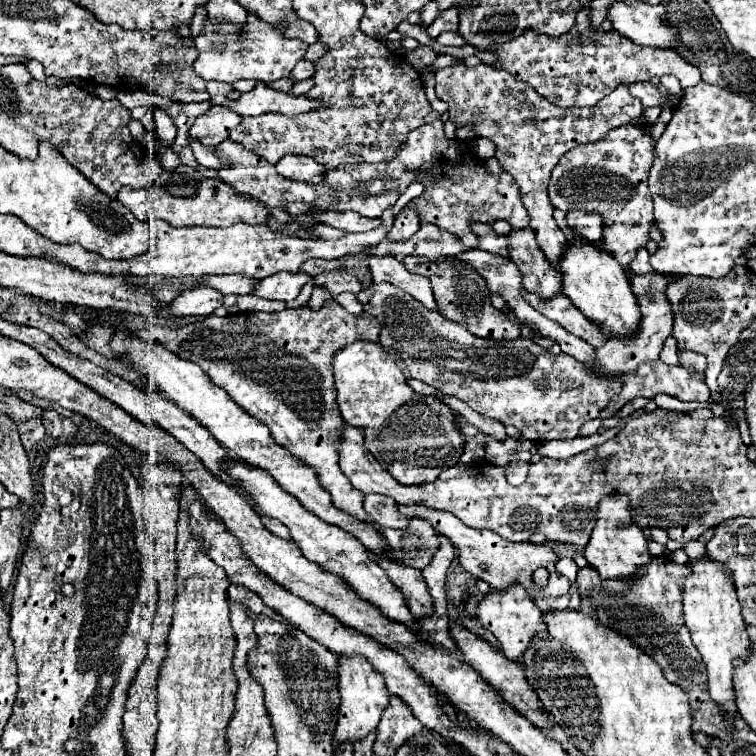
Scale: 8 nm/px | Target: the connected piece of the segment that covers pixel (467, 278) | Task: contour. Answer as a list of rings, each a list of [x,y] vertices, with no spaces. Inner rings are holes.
[[[403,257],[405,267],[411,273],[419,273],[427,279],[431,279],[435,301],[439,305],[439,313],[455,323],[463,323],[473,335],[479,335],[483,339],[495,339],[495,341],[513,341],[521,337],[521,327],[511,323],[507,315],[497,311],[489,301],[489,291],[483,279],[471,271],[471,267],[463,267],[463,263],[455,263],[455,259],[423,259],[423,257]]]

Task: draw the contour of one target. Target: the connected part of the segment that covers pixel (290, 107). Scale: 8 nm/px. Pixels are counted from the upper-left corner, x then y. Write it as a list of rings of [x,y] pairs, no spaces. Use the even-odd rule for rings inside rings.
[[[257,83],[257,87],[249,93],[243,93],[237,101],[225,101],[231,111],[239,115],[263,115],[263,113],[281,113],[287,117],[295,117],[299,113],[307,113],[313,109],[325,107],[323,103],[309,99],[307,95],[289,95],[281,91],[269,89],[265,83]]]

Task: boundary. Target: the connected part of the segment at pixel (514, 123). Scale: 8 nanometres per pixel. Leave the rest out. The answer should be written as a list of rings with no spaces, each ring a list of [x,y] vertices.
[[[465,63],[439,69],[435,73],[435,93],[449,105],[449,119],[457,127],[473,123],[477,137],[487,137],[495,143],[495,157],[517,181],[521,201],[531,215],[529,227],[535,231],[539,247],[545,251],[551,265],[559,267],[565,247],[565,233],[557,227],[553,207],[547,197],[551,171],[573,147],[581,143],[595,143],[611,129],[629,125],[631,119],[637,119],[643,113],[641,101],[629,93],[629,87],[617,87],[593,107],[563,109],[543,99],[531,85],[515,81],[507,71],[493,69],[485,63],[479,63],[473,69],[469,69]]]

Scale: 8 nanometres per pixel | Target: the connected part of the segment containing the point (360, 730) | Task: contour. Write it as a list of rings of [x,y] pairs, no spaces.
[[[339,655],[337,673],[339,673],[337,687],[339,687],[339,695],[341,695],[341,705],[339,705],[339,721],[337,721],[337,729],[335,729],[335,743],[345,743],[345,741],[353,743],[377,729],[381,713],[389,703],[389,691],[383,683],[383,677],[379,675],[379,671],[375,671],[371,667],[371,663],[361,655],[353,655],[353,657]]]

